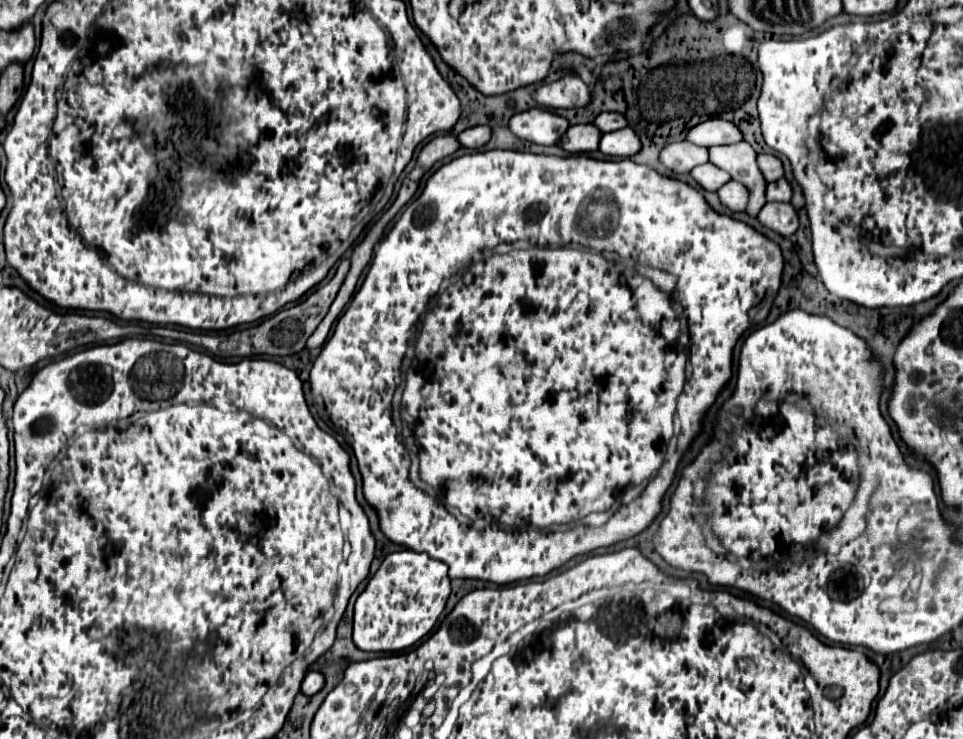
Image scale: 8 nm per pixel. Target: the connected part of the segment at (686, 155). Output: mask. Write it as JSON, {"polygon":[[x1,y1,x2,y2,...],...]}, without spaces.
{"polygon":[[688,141,670,143,660,153,660,163,674,173,690,173,696,165,708,161,708,149,690,145]]}

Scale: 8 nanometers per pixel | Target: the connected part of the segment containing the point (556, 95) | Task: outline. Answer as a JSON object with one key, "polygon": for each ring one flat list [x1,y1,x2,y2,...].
{"polygon":[[562,77,554,83,540,85,534,89,532,99,550,109,570,109,570,107,582,107,590,101,590,87,578,79,578,77]]}

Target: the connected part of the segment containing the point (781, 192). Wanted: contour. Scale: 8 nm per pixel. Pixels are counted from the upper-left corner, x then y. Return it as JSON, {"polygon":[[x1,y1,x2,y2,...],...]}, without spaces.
{"polygon":[[778,179,774,183,768,183,766,187,766,201,790,201,792,187,786,179]]}

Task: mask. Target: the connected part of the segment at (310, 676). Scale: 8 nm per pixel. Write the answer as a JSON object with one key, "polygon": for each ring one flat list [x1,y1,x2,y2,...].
{"polygon":[[308,671,306,673,306,677,304,677,304,681,302,681,302,693,304,695,314,695,314,693,318,693,322,687,324,687,324,683,322,683,322,673,318,673,318,671]]}

